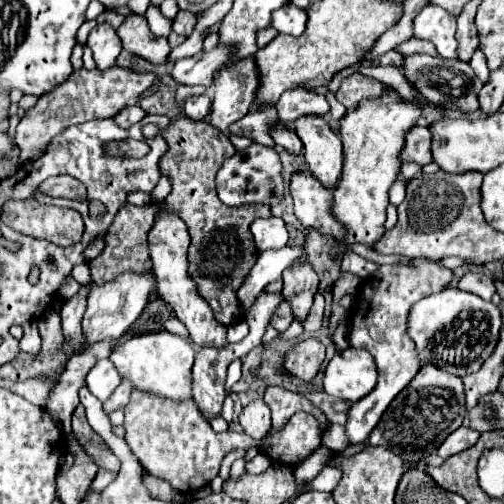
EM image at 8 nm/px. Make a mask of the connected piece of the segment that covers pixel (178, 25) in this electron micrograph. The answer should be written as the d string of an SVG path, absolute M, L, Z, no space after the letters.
M179 11L177 17L173 19L173 31L179 33L179 35L187 35L195 29L197 25L197 17L191 13L191 11Z

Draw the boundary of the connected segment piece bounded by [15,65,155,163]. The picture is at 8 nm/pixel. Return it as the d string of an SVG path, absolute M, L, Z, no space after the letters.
M117 65L107 71L99 69L73 71L65 85L59 85L57 89L53 89L53 93L45 93L45 97L39 97L37 105L25 111L25 115L21 117L15 129L15 143L21 149L19 159L25 163L41 157L41 153L45 153L47 143L69 125L117 115L129 103L137 103L137 99L153 85L153 79L155 79L153 73L133 73Z

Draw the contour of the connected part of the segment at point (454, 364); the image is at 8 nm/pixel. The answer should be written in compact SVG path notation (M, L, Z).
M445 287L443 291L433 293L411 307L407 333L415 343L417 357L421 357L423 363L437 365L457 377L465 377L469 373L477 373L483 361L493 353L501 325L503 321L497 305L457 287Z

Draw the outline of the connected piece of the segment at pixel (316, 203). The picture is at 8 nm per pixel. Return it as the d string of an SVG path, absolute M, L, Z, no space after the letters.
M309 171L293 175L291 197L295 201L295 215L301 221L301 225L315 227L329 237L343 235L343 227L337 221L333 221L329 213L329 205L333 201L331 189L321 187L321 183L315 181Z

